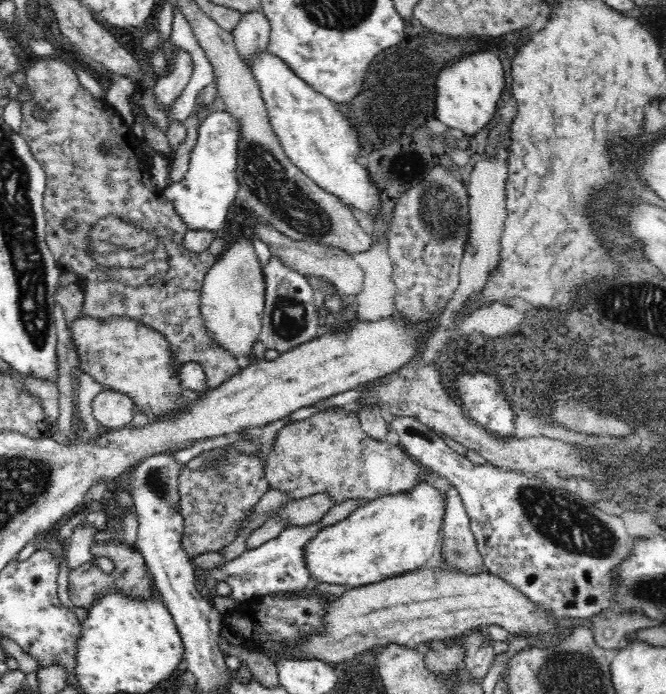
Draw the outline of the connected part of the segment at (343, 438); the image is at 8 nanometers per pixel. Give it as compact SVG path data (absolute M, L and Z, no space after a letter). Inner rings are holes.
M337 406L281 428L270 446L264 468L268 488L284 491L292 499L328 493L334 504L352 499L361 500L360 504L366 504L386 495L410 492L422 482L420 468L412 461L412 457L408 457L398 445L368 436L355 411L346 411Z

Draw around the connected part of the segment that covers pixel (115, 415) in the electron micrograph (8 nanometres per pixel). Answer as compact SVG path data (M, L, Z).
M111 389L99 392L92 399L92 414L106 428L126 428L135 413L133 400Z

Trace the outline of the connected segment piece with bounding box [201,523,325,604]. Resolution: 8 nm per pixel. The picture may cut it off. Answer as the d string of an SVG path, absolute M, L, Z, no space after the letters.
M317 523L306 524L306 526L291 526L285 528L282 533L274 540L270 540L265 544L262 544L259 548L251 549L245 551L240 557L222 564L220 568L214 568L213 570L201 570L209 571L210 576L207 579L208 588L210 588L210 594L214 597L216 594L215 585L217 582L227 582L232 588L232 594L228 596L231 600L235 602L250 602L258 598L262 598L265 595L270 595L271 593L279 593L285 591L288 593L296 593L302 591L303 589L311 586L311 576L310 571L308 571L305 562L305 547L324 529L324 526L319 526Z

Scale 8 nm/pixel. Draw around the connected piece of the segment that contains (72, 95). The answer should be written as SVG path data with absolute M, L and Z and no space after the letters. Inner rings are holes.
M54 58L41 59L38 62L34 62L34 64L27 69L27 86L29 87L29 94L31 95L30 98L22 104L23 118L19 133L26 139L32 155L34 155L35 159L38 159L42 168L44 168L44 173L46 173L47 188L43 198L44 216L47 220L47 235L45 239L57 264L62 267L62 272L65 270L74 271L78 276L77 284L80 290L82 290L84 301L81 314L86 315L86 317L98 319L126 316L142 322L166 337L166 340L170 343L170 349L172 349L172 363L174 363L176 369L180 369L185 362L198 362L204 369L209 390L214 390L214 388L224 385L224 382L227 382L230 376L238 374L241 369L236 361L236 357L234 357L230 351L224 349L220 343L216 343L212 337L208 337L208 331L206 331L206 327L204 327L204 317L202 317L202 311L200 311L200 294L204 277L206 273L209 272L210 267L224 254L226 250L224 248L224 246L226 246L224 239L215 237L212 244L203 253L193 253L186 249L183 241L184 234L186 234L187 231L186 225L181 221L179 214L175 214L175 211L165 202L164 197L161 195L163 190L159 190L150 180L150 170L152 167L147 164L148 155L142 150L142 140L133 133L131 125L124 122L112 106L94 97L87 88L84 88L78 76L75 74L75 69L65 61L55 60ZM38 105L42 106L46 111L49 111L50 115L45 120L37 120L34 118L34 109L36 108L35 106ZM65 220L73 220L75 224L77 224L76 230L68 231L68 229L64 229L62 222Z

